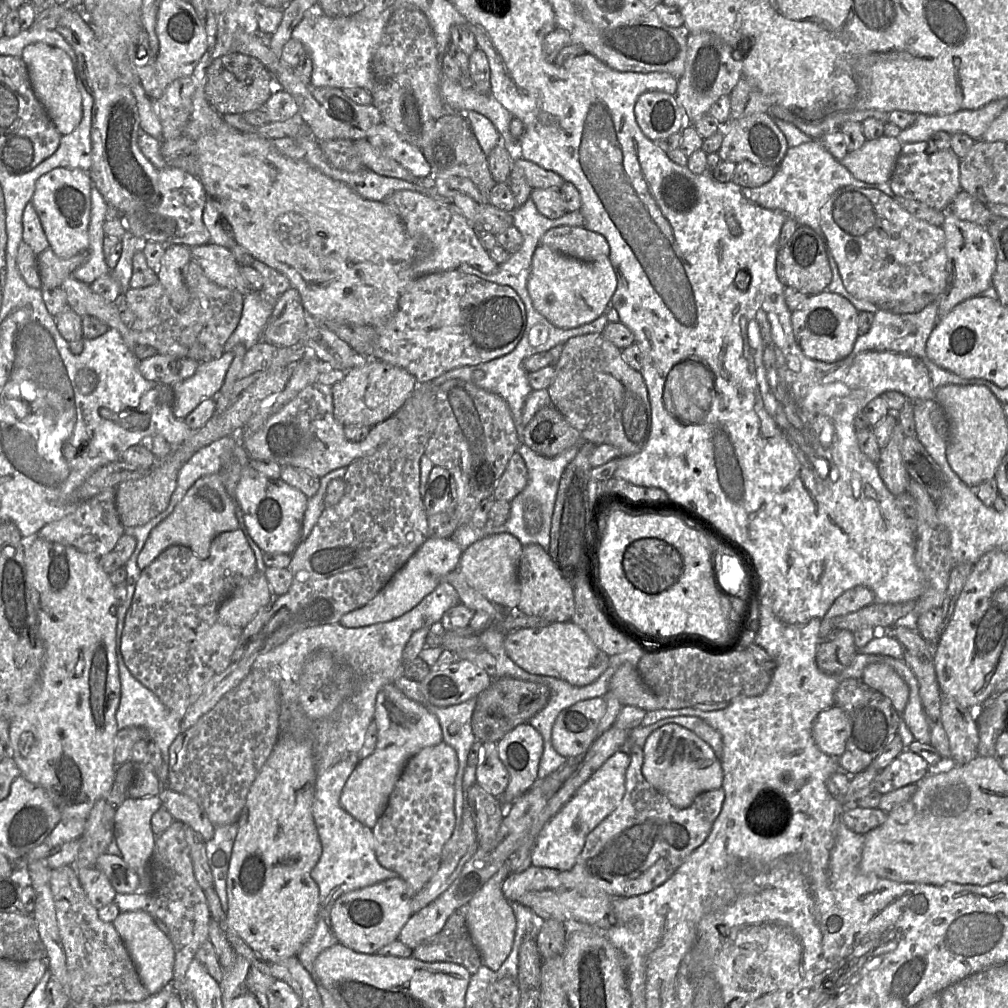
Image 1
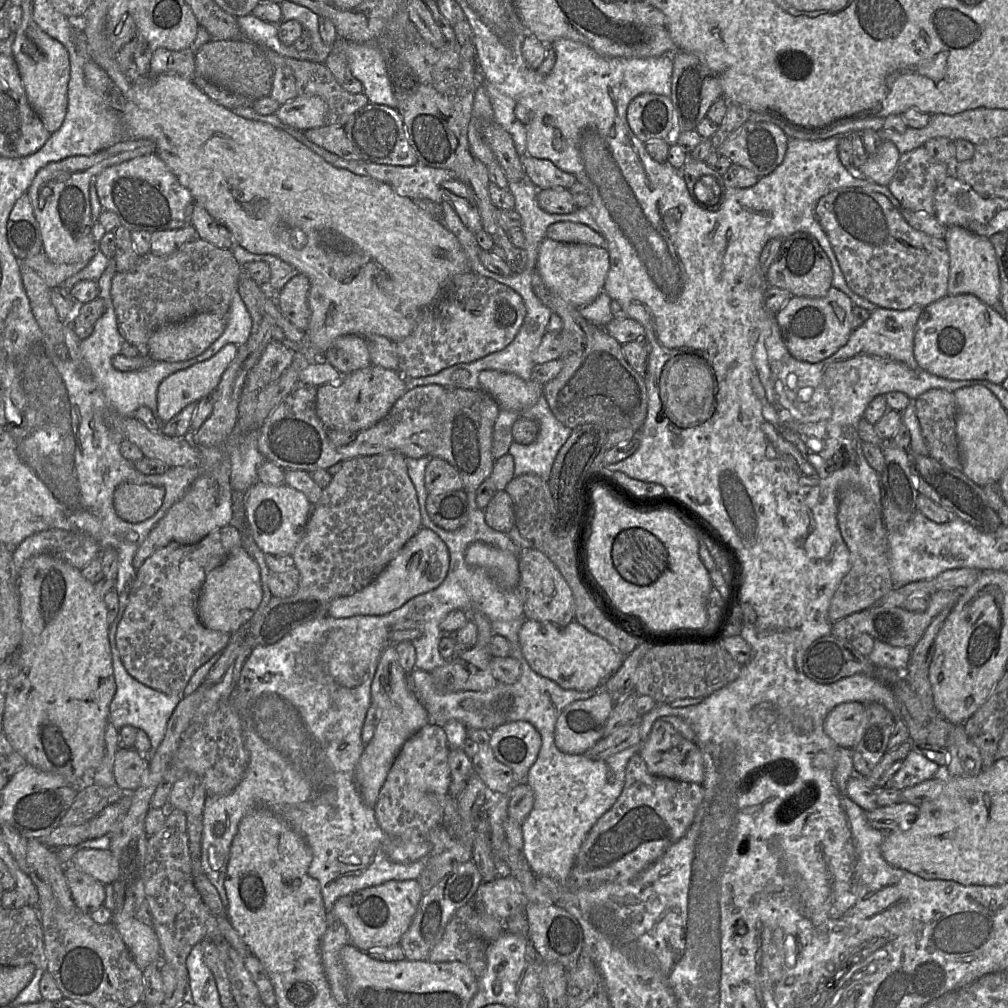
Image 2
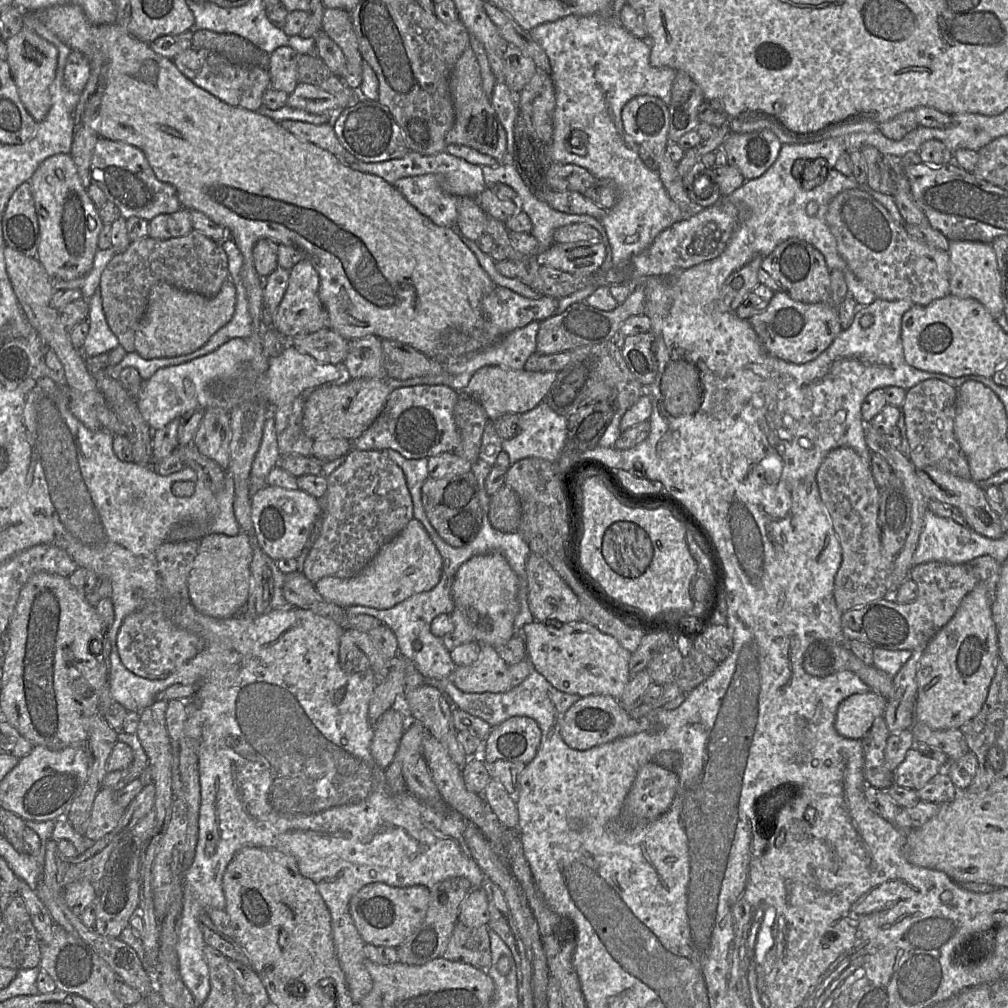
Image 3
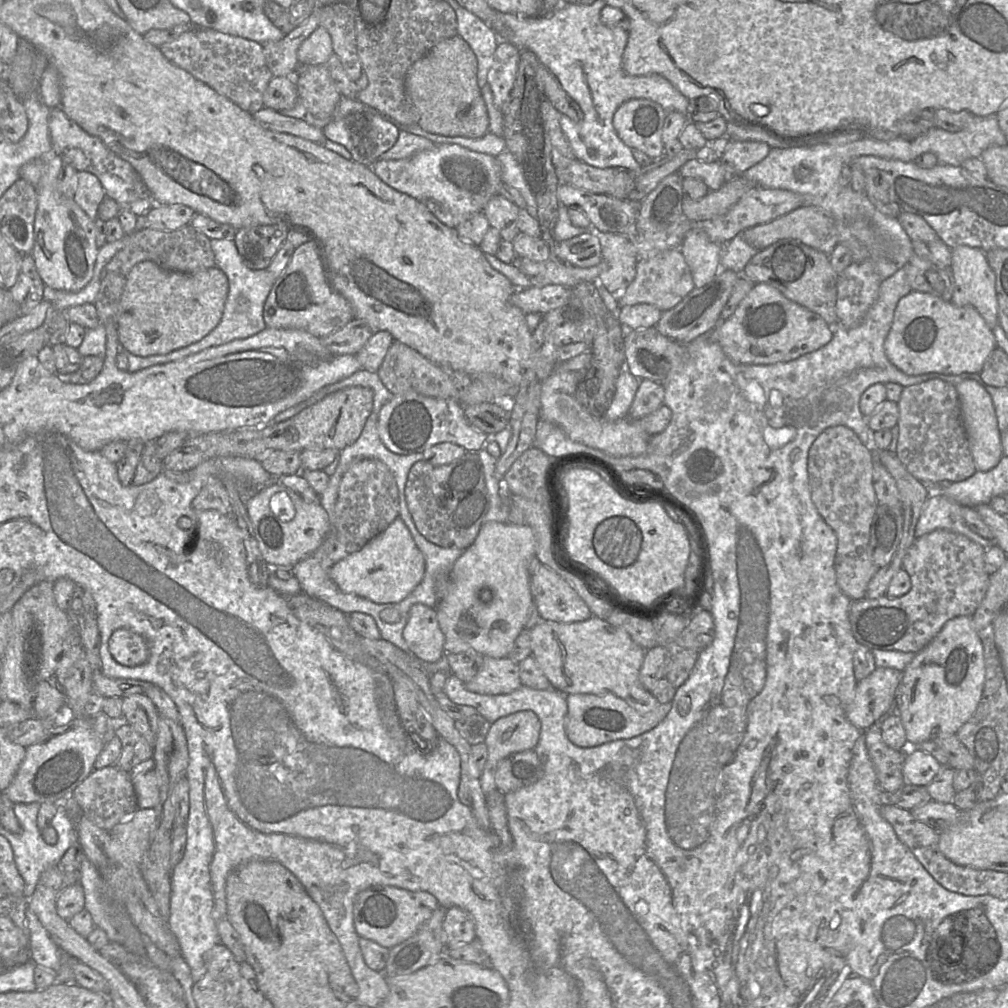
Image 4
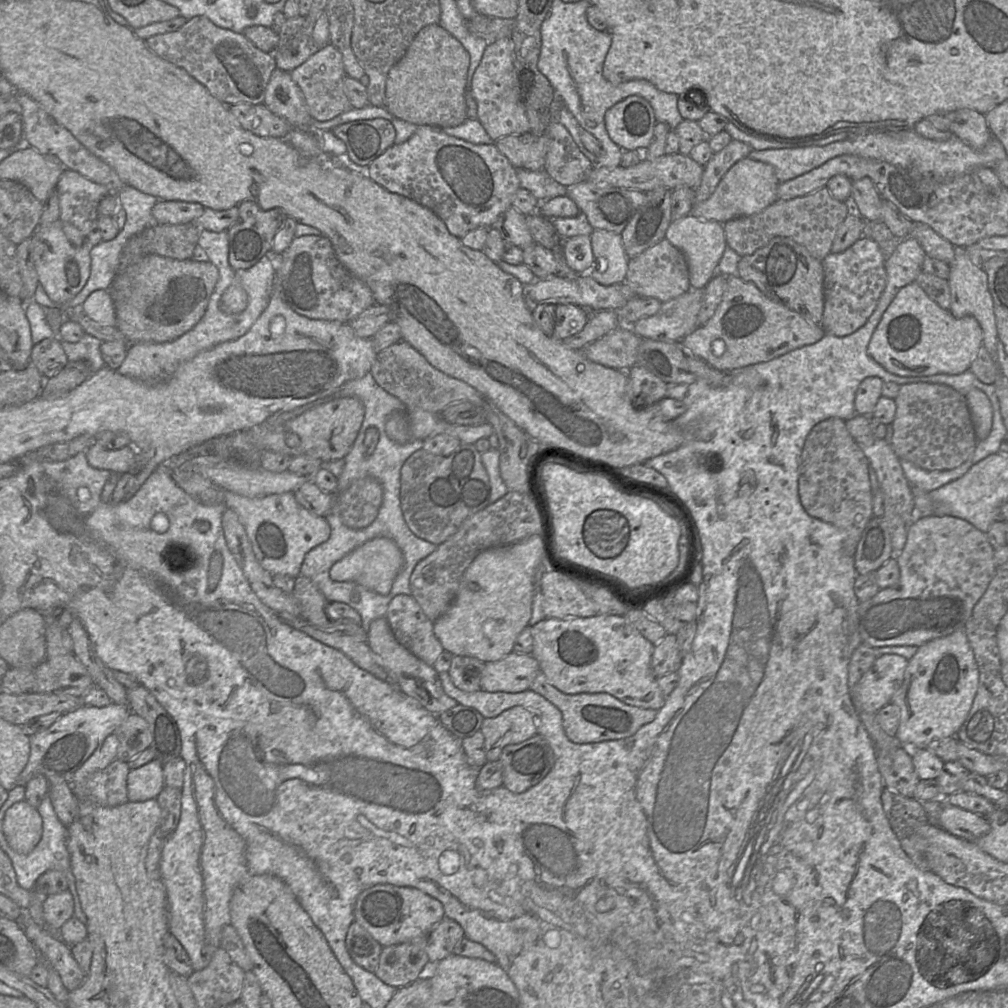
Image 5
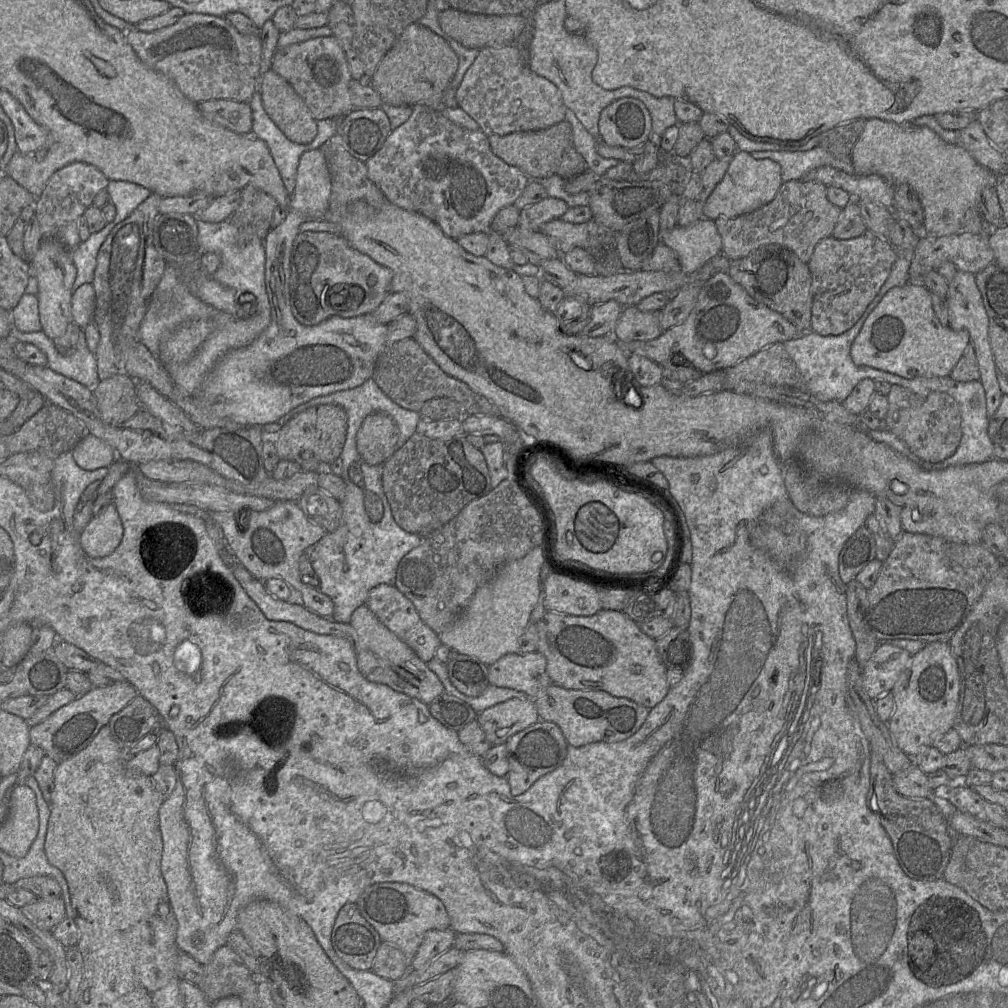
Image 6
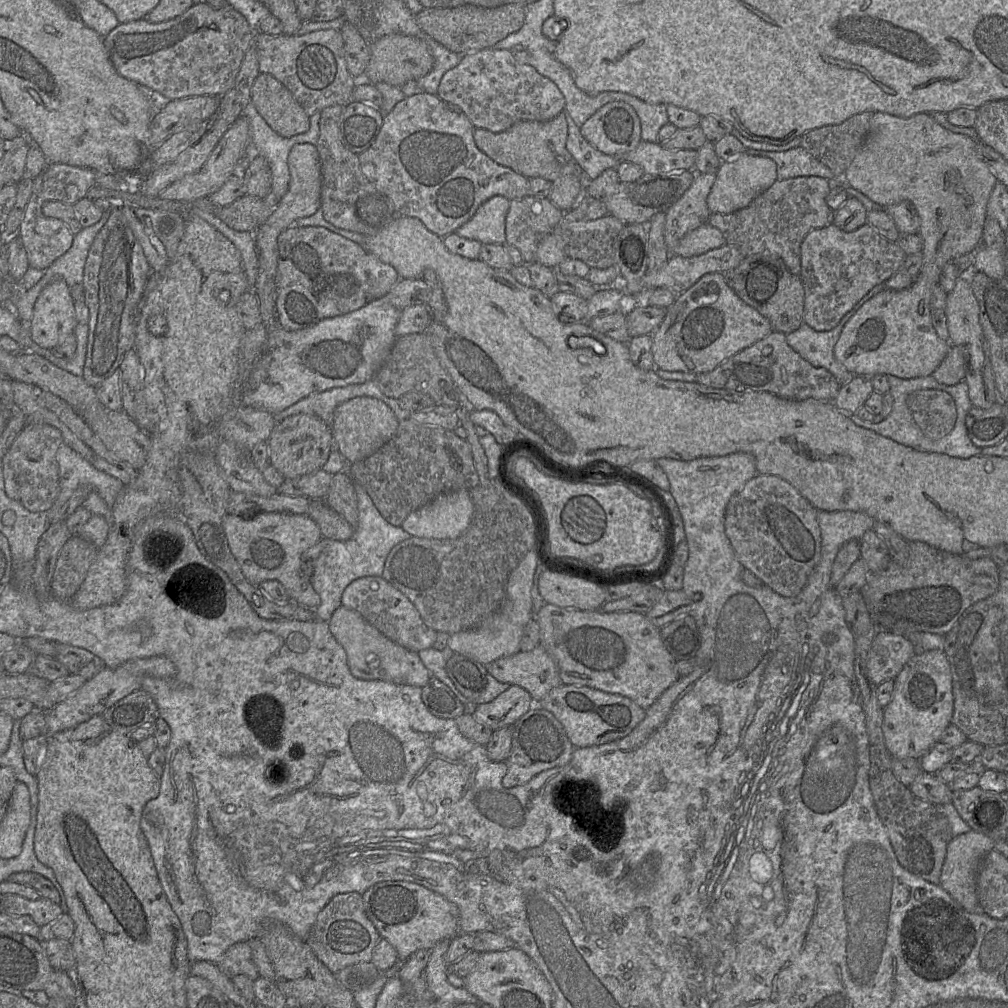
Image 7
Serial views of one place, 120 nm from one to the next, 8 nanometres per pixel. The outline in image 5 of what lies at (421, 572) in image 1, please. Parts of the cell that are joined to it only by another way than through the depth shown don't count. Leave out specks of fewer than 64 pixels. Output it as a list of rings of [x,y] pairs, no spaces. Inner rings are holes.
[[[377,537],[358,546],[337,561],[330,570],[330,576],[335,581],[355,582],[381,595],[388,595],[403,565],[404,557],[397,544],[390,538]]]

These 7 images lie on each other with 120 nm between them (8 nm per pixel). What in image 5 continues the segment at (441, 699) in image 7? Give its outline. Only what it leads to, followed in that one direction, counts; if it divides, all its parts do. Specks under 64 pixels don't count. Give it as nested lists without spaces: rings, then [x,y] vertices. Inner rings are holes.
[[[460,703],[435,715],[443,726],[460,740],[480,731],[484,720],[484,717],[476,709]]]

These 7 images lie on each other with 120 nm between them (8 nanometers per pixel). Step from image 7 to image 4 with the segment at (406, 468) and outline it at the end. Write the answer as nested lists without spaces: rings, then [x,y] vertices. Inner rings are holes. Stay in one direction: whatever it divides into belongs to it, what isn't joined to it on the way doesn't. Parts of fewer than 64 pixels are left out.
[[[466,451],[457,460],[441,466],[433,466],[426,460],[420,460],[411,467],[405,486],[405,498],[408,510],[417,530],[428,541],[446,548],[468,548],[476,539],[490,507],[484,468],[477,452]]]

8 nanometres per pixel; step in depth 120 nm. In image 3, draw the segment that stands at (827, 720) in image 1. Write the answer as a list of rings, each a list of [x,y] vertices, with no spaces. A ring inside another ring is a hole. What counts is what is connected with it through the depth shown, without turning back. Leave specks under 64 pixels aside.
[[[873,690],[847,697],[839,704],[836,712],[834,726],[837,733],[845,738],[861,740],[870,730],[873,722],[878,717],[882,717],[886,704],[887,699]]]

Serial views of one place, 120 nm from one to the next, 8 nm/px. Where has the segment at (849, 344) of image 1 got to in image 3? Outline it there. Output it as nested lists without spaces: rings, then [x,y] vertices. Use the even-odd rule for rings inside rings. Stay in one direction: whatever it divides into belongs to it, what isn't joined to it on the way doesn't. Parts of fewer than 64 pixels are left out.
[[[832,270],[830,275],[832,302],[816,304],[803,303],[793,300],[786,293],[775,292],[769,305],[763,311],[748,319],[768,353],[794,364],[804,364],[817,358],[843,331],[839,319],[838,307],[850,295],[844,273],[840,270]]]

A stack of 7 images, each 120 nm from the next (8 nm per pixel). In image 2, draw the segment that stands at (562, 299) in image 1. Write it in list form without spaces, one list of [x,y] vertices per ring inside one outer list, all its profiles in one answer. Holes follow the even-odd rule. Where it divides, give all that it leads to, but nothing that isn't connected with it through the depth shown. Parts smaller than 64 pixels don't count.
[[[545,238],[538,251],[536,271],[544,284],[576,308],[591,303],[604,288],[610,260],[606,248],[583,243],[564,243]]]

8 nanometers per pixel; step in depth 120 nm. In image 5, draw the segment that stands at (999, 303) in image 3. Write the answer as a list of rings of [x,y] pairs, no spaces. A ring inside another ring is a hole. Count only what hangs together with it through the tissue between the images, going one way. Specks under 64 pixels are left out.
[[[955,248],[955,259],[950,264],[949,287],[951,292],[950,312],[955,318],[973,316],[983,331],[983,347],[997,362],[998,334],[993,298],[988,288],[988,278],[981,266],[974,264],[965,248]]]

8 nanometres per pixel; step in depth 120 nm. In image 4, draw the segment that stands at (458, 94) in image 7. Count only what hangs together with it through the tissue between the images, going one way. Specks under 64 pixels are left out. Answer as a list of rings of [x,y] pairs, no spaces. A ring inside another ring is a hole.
[[[499,38],[493,64],[487,75],[487,84],[491,88],[494,105],[500,111],[513,88],[519,60],[520,50],[512,43]]]

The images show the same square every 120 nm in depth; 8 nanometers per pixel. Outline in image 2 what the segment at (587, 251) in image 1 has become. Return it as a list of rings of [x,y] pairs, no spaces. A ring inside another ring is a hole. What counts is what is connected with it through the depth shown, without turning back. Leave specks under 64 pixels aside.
[[[554,223],[548,227],[546,238],[564,243],[583,243],[606,248],[606,239],[581,223]]]

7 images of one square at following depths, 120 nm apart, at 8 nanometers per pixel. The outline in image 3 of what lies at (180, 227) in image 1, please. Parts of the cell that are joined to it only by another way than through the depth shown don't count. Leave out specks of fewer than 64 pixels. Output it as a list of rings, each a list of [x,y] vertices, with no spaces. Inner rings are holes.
[[[98,138],[91,160],[90,178],[91,183],[104,192],[107,200],[117,206],[124,219],[135,216],[150,221],[183,207],[175,187],[157,179],[143,151],[123,142]]]

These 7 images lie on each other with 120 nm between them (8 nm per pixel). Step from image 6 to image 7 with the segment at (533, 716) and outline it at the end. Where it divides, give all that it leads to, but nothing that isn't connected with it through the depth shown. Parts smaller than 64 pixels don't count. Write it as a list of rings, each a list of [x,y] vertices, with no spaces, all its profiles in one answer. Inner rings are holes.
[[[511,685],[493,701],[471,707],[471,714],[493,731],[512,726],[535,704],[524,688]]]

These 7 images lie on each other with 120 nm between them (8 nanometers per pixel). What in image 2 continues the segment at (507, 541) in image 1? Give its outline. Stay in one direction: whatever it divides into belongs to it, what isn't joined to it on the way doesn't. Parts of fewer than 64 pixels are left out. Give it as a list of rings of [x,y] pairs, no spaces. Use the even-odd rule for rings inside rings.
[[[477,541],[469,545],[465,561],[470,566],[489,570],[503,588],[514,589],[520,580],[518,556],[488,543]]]

